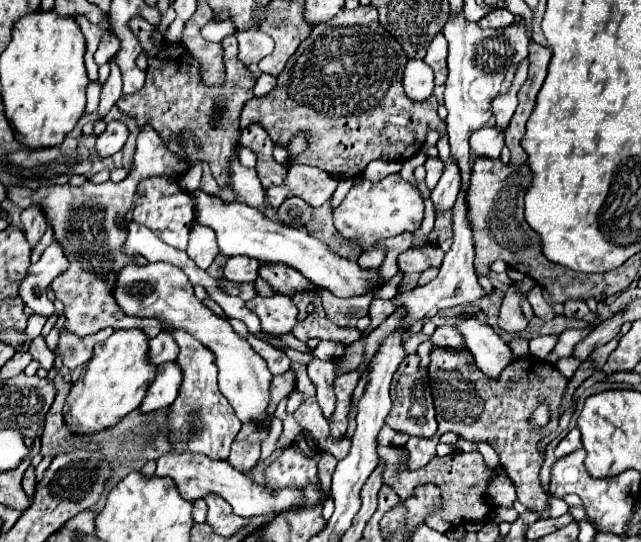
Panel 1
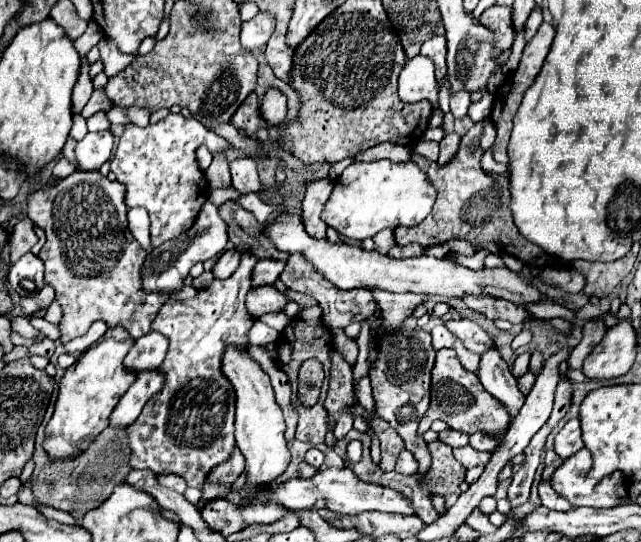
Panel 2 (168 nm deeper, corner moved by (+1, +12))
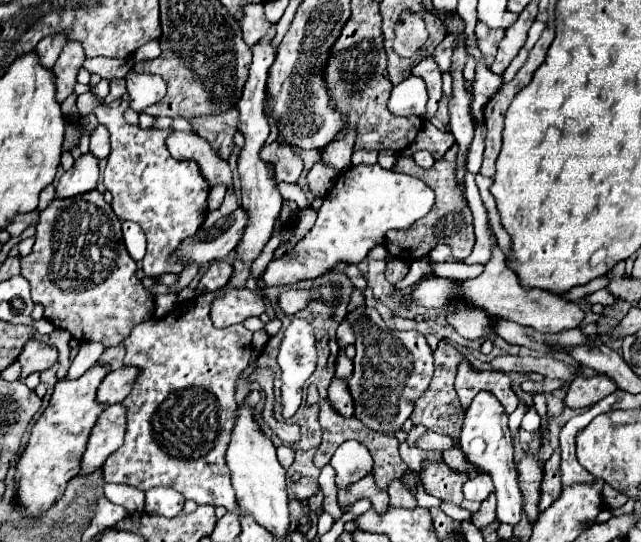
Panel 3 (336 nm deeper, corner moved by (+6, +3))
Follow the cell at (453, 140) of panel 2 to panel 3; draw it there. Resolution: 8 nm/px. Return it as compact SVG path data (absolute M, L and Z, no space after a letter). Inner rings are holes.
M424 121L422 131L414 139L414 145L410 145L406 151L402 151L402 155L412 155L416 151L430 151L432 157L438 159L438 157L442 157L442 153L446 153L446 149L452 147L452 143L454 143L452 133L440 131L430 121Z

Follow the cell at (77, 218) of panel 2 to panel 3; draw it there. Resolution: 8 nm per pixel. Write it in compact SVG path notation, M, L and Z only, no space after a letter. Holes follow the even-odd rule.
M96 189L70 201L52 201L40 211L36 243L26 257L20 257L20 267L20 275L30 283L32 301L44 307L44 317L78 341L118 345L134 325L154 315L154 297L136 277L136 263L122 241L120 219Z

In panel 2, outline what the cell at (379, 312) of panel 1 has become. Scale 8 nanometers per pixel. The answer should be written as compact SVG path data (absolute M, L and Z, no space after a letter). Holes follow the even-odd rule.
M343 412L337 418L337 426L335 426L333 434L335 434L335 438L343 438L351 428L353 428L353 416L349 412Z

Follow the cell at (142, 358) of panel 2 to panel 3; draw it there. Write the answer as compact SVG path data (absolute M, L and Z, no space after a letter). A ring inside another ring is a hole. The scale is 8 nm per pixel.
M128 369L110 371L98 387L96 401L104 403L104 405L120 403L122 397L126 397L126 393L130 391L130 377L134 377L134 369L130 369L130 371Z

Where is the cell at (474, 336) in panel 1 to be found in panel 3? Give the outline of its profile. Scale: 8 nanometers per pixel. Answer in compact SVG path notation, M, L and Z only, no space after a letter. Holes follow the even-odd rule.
M478 393L470 407L466 409L466 417L462 423L462 433L460 433L460 445L464 455L486 469L486 473L492 477L494 487L496 487L496 499L498 499L498 509L496 517L500 523L508 525L518 525L522 517L522 493L516 483L516 471L514 471L514 455L512 455L512 439L508 431L508 415L504 413L502 405L498 399L494 399L492 393Z

